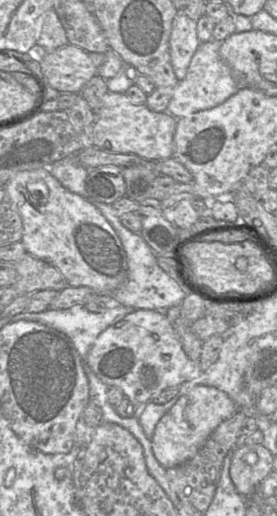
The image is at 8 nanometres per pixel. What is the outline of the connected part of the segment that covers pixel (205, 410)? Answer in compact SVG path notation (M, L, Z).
M198 385L178 397L171 409L159 420L151 438L152 449L157 461L165 468L177 467L193 458L214 430L238 410L237 404L222 390L207 385Z

